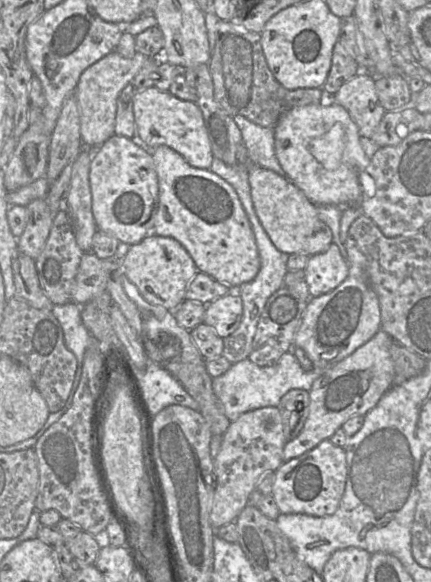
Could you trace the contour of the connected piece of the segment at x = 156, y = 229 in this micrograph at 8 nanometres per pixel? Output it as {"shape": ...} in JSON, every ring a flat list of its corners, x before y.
{"shape":[[167,146,148,148,158,177,158,199,155,223,151,235,177,240,193,259,198,272,231,286,252,281,259,272,260,258,251,224,234,188,209,169,189,165,177,152]]}

